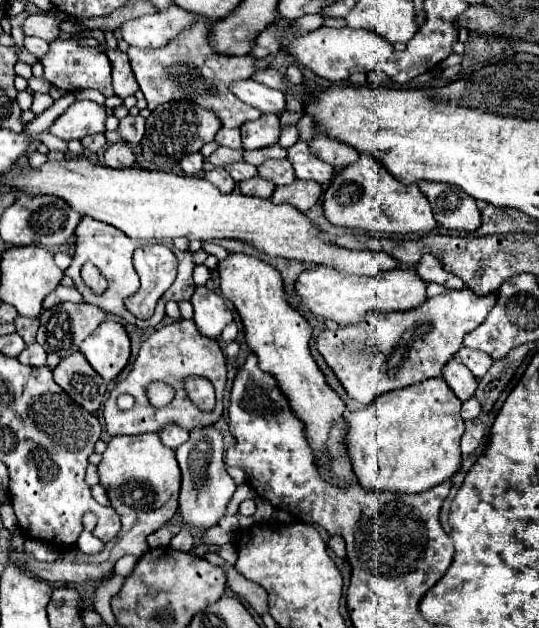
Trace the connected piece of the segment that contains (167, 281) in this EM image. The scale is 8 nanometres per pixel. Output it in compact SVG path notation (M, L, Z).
M162 244L142 246L134 252L134 268L142 286L125 300L125 306L138 319L148 319L154 313L158 298L176 278L176 256Z

